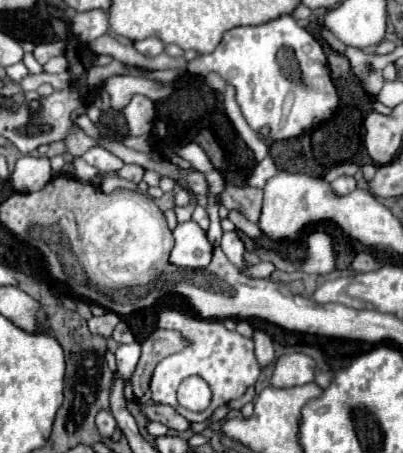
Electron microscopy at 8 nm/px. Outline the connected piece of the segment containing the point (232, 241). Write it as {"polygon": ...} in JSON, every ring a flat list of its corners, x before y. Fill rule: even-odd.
{"polygon":[[225,232,219,246,223,248,225,256,227,256,239,270,245,270,245,268,249,266,249,262,245,262,245,246,243,246,243,242,239,240,239,236,237,236,235,232]]}

